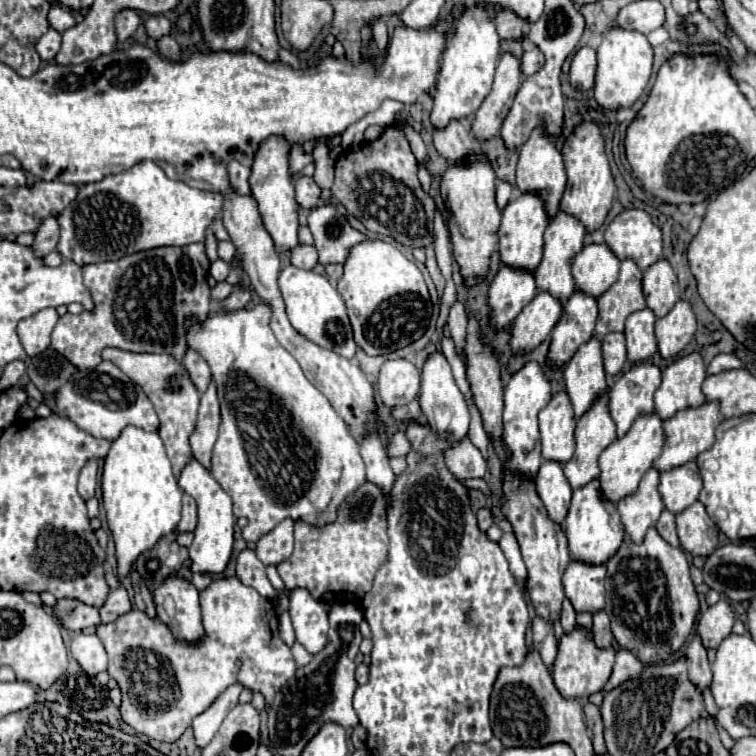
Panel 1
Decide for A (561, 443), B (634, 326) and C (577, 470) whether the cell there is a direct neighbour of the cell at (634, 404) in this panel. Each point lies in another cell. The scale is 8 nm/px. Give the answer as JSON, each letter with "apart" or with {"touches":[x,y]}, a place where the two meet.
{"A":"apart","B":{"touches":[639,362]},"C":{"touches":[610,415]}}

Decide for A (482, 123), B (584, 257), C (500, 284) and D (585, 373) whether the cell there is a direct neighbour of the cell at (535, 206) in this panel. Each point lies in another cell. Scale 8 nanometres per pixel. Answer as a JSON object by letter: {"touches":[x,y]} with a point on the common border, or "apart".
{"A":"apart","B":"apart","C":{"touches":[517,268]},"D":"apart"}

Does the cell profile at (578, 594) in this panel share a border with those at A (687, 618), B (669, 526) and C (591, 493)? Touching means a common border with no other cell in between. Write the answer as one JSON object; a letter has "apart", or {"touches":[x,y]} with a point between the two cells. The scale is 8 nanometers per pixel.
{"A":{"touches":[604,586]},"B":"apart","C":{"touches":[587,563]}}

